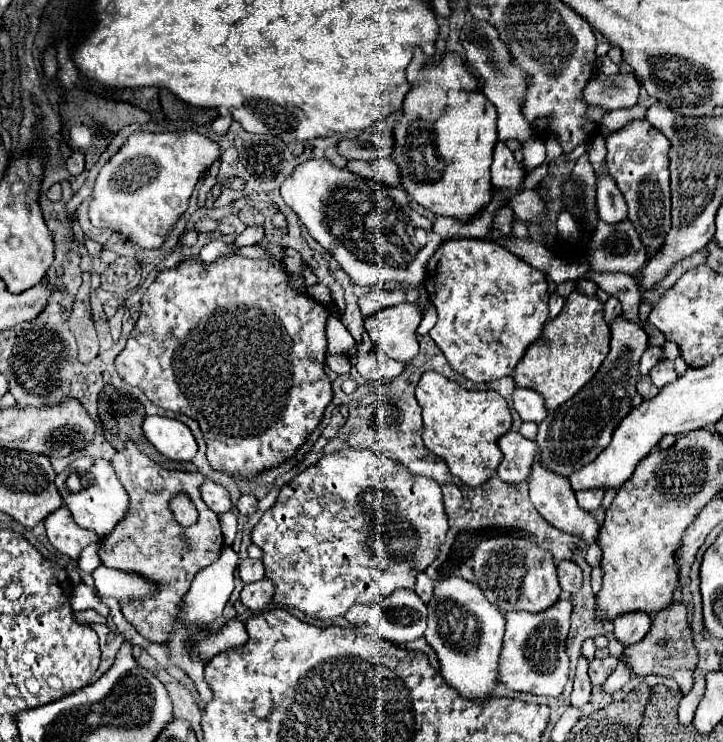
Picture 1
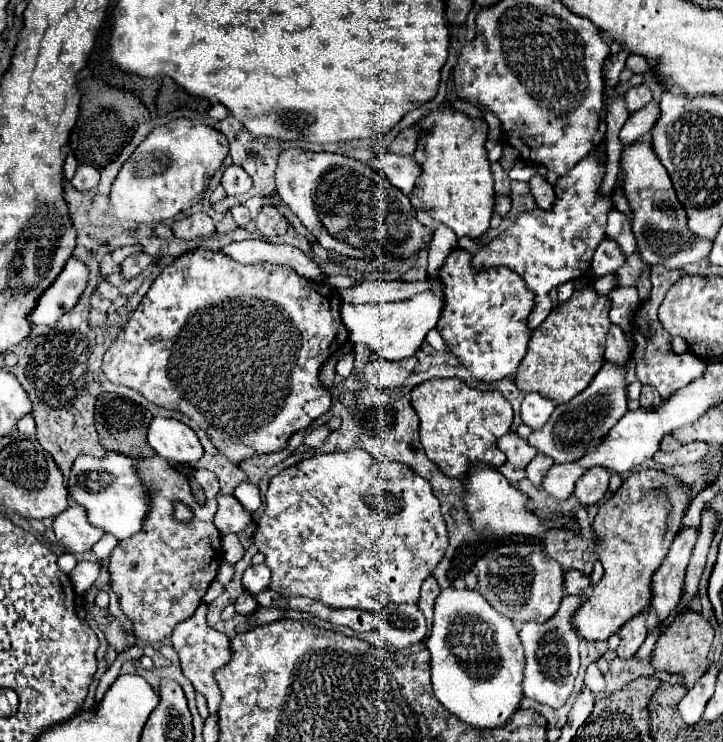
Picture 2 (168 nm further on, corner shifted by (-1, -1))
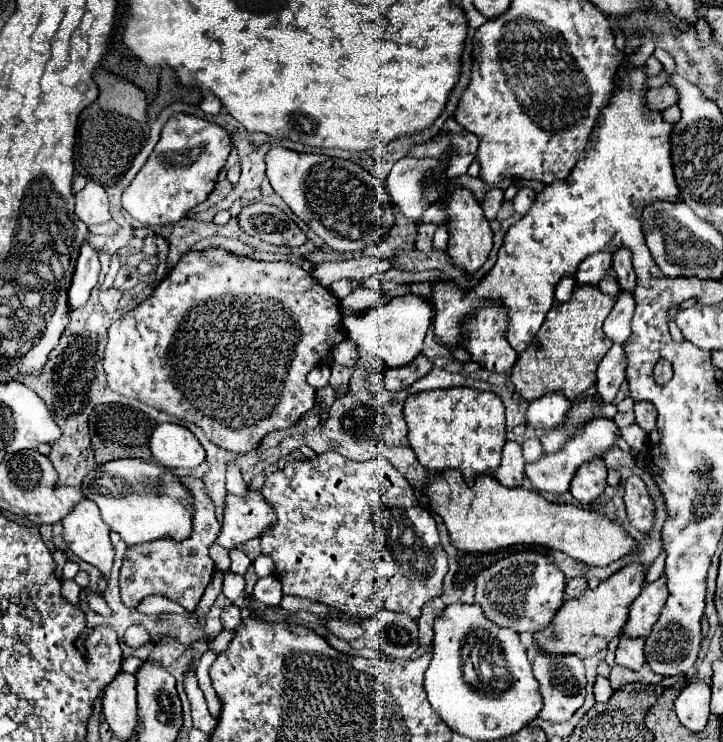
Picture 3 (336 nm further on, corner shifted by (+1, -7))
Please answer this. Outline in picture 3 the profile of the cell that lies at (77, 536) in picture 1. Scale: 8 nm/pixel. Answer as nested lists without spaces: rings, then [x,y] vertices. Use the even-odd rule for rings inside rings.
[[[80,500],[70,514],[64,516],[62,524],[68,548],[82,562],[100,568],[100,572],[108,576],[114,564],[114,546],[108,538],[110,528],[100,518],[98,506],[92,500]]]

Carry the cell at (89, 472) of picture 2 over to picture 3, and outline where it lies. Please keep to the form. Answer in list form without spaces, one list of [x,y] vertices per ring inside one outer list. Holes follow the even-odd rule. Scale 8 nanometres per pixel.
[[[112,460],[84,478],[82,492],[86,498],[98,504],[102,520],[120,534],[128,544],[152,542],[160,538],[172,538],[182,542],[192,534],[194,500],[188,486],[166,466],[144,460]]]

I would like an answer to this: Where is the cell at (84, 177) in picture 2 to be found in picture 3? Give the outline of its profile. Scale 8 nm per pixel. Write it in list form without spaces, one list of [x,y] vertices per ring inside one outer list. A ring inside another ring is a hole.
[[[88,182],[82,192],[76,192],[76,214],[90,226],[112,220],[106,190],[96,182]]]

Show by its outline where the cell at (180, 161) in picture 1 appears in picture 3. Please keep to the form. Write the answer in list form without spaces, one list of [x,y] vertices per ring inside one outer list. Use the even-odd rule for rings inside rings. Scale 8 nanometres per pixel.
[[[172,114],[164,124],[160,140],[146,166],[124,190],[124,210],[146,226],[174,224],[182,220],[194,206],[202,204],[212,194],[218,172],[224,168],[228,154],[230,136],[222,126],[192,114]]]

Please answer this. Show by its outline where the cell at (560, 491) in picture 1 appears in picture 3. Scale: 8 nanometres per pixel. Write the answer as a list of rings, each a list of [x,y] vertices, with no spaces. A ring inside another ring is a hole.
[[[526,438],[522,442],[522,450],[524,450],[524,458],[526,462],[532,462],[532,460],[538,460],[542,456],[542,444],[538,438]]]

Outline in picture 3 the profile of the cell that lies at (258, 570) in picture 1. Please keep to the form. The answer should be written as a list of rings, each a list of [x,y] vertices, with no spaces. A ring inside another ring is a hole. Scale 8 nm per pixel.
[[[266,576],[260,578],[254,586],[254,598],[266,606],[278,606],[282,600],[284,592],[282,592],[282,584],[280,580],[276,580],[276,576]]]

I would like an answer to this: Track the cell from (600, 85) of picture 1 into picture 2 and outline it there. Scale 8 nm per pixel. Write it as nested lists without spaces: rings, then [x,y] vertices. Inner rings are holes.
[[[634,86],[624,94],[624,102],[626,102],[626,110],[632,114],[640,108],[644,108],[648,102],[652,100],[652,94],[646,86]]]

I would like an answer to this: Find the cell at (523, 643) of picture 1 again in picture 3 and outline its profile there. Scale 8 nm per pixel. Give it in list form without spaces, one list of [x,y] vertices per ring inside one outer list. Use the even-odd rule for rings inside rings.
[[[538,650],[532,670],[540,684],[540,692],[542,692],[542,700],[544,700],[540,718],[550,720],[550,722],[570,720],[574,716],[574,712],[584,704],[584,698],[586,698],[586,672],[584,672],[582,660],[578,656],[548,656]]]

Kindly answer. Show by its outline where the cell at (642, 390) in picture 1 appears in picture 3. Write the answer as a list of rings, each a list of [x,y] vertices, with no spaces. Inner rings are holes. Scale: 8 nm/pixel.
[[[636,402],[636,406],[634,406],[634,414],[636,414],[636,422],[638,422],[638,426],[646,432],[646,434],[650,434],[652,432],[652,428],[656,426],[656,408],[654,408],[654,404],[652,402]]]

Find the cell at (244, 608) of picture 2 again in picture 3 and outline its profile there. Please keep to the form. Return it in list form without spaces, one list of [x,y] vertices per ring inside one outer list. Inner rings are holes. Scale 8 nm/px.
[[[234,604],[226,606],[222,610],[222,614],[220,614],[220,620],[222,620],[222,628],[224,630],[234,630],[240,624],[240,610]]]

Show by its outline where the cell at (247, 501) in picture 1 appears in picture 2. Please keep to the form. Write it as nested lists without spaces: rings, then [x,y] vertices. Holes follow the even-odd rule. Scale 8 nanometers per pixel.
[[[248,482],[238,484],[236,490],[234,490],[234,496],[250,514],[256,514],[256,510],[262,506],[258,486],[254,486],[254,484],[248,484]]]

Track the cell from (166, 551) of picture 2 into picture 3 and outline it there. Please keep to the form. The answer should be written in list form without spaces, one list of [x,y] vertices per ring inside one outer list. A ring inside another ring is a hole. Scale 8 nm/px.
[[[182,478],[182,482],[188,484],[188,488],[194,494],[194,506],[196,506],[194,532],[188,540],[180,544],[176,544],[174,540],[156,540],[148,544],[136,544],[126,550],[122,570],[120,570],[120,596],[124,606],[128,608],[136,608],[140,600],[144,600],[146,596],[160,594],[166,596],[168,600],[178,602],[188,612],[192,612],[196,610],[210,582],[210,576],[214,574],[214,562],[208,558],[208,548],[210,544],[216,542],[220,534],[220,524],[214,516],[214,504],[208,498],[202,480]]]

